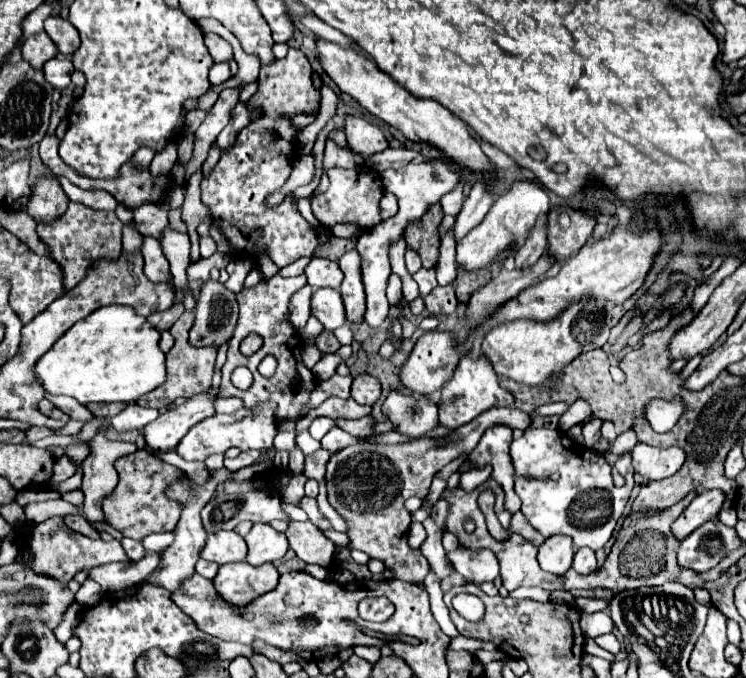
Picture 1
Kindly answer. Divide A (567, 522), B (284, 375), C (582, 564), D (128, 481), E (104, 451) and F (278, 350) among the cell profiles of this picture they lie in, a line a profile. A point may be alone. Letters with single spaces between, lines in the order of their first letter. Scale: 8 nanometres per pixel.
A
B F
C
D
E

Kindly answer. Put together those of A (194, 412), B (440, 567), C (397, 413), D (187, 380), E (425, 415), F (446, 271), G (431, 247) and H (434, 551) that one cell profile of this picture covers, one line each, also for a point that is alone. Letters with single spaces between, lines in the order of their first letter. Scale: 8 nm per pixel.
A
B H
C E
D
F
G

